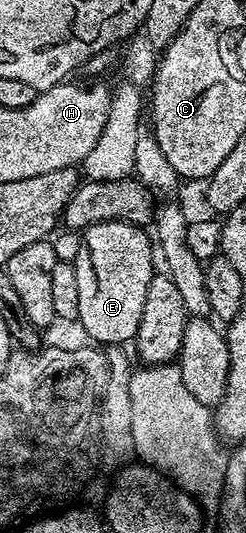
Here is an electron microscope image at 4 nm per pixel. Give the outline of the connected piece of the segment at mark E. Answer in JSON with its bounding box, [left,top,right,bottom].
[74,221,155,347]

